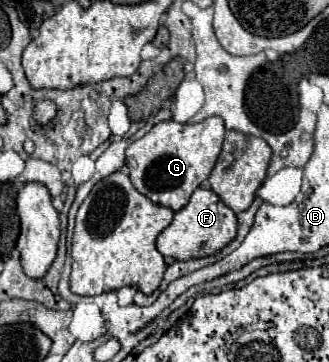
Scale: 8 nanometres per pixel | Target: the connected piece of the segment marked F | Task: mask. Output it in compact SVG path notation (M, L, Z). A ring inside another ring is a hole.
M198 188L192 194L190 202L174 214L172 224L160 232L156 246L164 258L196 260L196 258L212 256L220 252L224 246L228 246L234 240L236 230L238 230L236 214L212 190Z

